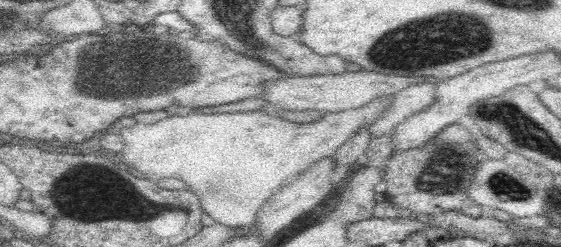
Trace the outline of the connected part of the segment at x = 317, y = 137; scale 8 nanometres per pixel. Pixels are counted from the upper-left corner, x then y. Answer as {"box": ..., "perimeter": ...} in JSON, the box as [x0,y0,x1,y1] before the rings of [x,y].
{"box":[115,95,392,229],"perimeter":[[[392,95],[390,97],[384,97],[384,99],[374,99],[374,101],[370,101],[368,105],[365,107],[349,110],[339,113],[326,113],[325,117],[319,123],[312,124],[296,124],[287,120],[284,120],[279,116],[279,114],[274,113],[274,115],[278,115],[276,119],[272,119],[272,117],[268,117],[268,115],[264,115],[264,113],[212,113],[212,115],[186,115],[186,117],[178,117],[178,115],[172,115],[172,117],[168,117],[167,119],[162,119],[162,121],[158,121],[157,123],[152,123],[152,125],[147,125],[146,123],[134,123],[132,127],[122,127],[120,129],[119,136],[123,141],[123,147],[120,149],[116,155],[120,155],[120,157],[116,157],[115,160],[119,162],[125,168],[133,167],[139,173],[144,175],[144,179],[153,181],[158,187],[166,190],[188,190],[192,191],[194,195],[199,199],[200,207],[205,215],[209,215],[214,219],[215,223],[221,223],[225,225],[228,229],[240,229],[240,227],[256,227],[258,225],[258,220],[256,220],[256,215],[258,215],[258,211],[260,211],[260,207],[274,195],[278,189],[282,188],[286,183],[288,183],[289,179],[293,177],[299,176],[305,169],[313,164],[315,161],[322,159],[323,157],[334,156],[338,148],[347,140],[352,137],[352,134],[356,134],[358,129],[362,126],[371,126],[374,124],[378,117],[380,117],[380,113],[384,113],[384,109],[390,105],[390,101],[392,101]]]}

